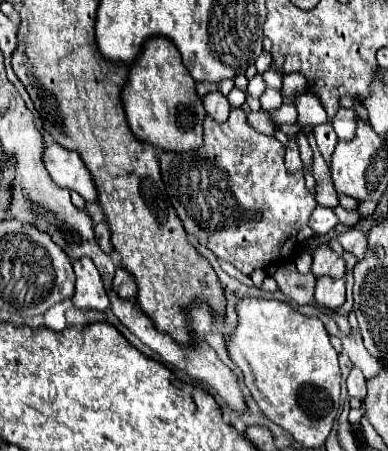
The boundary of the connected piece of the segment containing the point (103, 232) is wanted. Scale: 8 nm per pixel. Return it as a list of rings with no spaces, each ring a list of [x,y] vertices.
[[[101,222],[101,224],[95,226],[95,238],[97,238],[97,244],[101,246],[101,250],[105,254],[113,252],[113,246],[111,246],[111,240],[109,240],[109,228],[107,228],[105,222]]]

